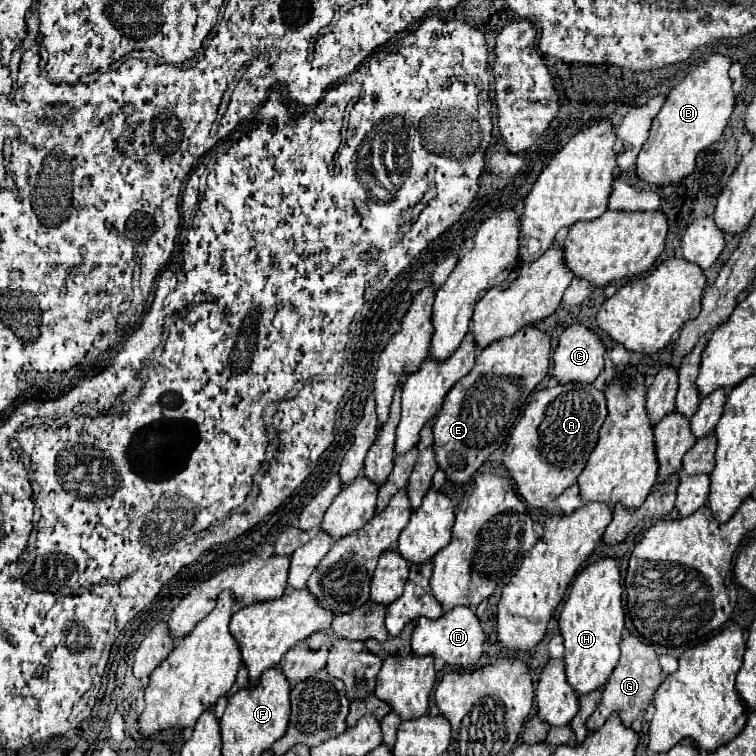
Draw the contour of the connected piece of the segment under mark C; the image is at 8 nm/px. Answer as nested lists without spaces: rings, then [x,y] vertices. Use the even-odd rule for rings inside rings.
[[[571,325],[563,331],[553,353],[553,375],[561,383],[585,381],[591,383],[603,369],[605,345],[585,325]]]

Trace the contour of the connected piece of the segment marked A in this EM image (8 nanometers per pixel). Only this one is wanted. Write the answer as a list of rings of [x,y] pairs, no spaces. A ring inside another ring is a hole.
[[[555,385],[531,395],[523,417],[515,425],[503,463],[517,483],[517,493],[525,503],[545,509],[555,497],[571,487],[597,445],[599,429],[607,417],[603,391],[585,389],[585,385]]]

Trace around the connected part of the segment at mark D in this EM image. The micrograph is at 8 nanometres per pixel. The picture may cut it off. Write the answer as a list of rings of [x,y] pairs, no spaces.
[[[453,607],[449,609],[449,613],[437,617],[437,621],[429,621],[427,617],[421,617],[411,637],[413,653],[417,655],[431,653],[435,657],[445,659],[447,665],[457,665],[457,667],[473,667],[483,653],[483,643],[485,643],[485,633],[481,621],[475,615],[475,611],[469,607]]]

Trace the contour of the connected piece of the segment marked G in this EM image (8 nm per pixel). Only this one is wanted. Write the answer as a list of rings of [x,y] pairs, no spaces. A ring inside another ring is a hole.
[[[627,633],[621,639],[621,659],[619,659],[619,665],[609,675],[609,681],[605,683],[605,691],[603,691],[601,703],[599,703],[597,711],[593,713],[593,717],[589,717],[589,721],[587,721],[589,731],[599,729],[607,721],[607,717],[611,713],[615,713],[615,711],[621,715],[621,721],[631,727],[635,717],[637,717],[637,713],[641,709],[649,707],[655,689],[661,685],[663,679],[661,679],[659,673],[661,673],[661,667],[659,667],[657,653],[653,651],[653,647],[647,641],[643,641],[639,635]]]

